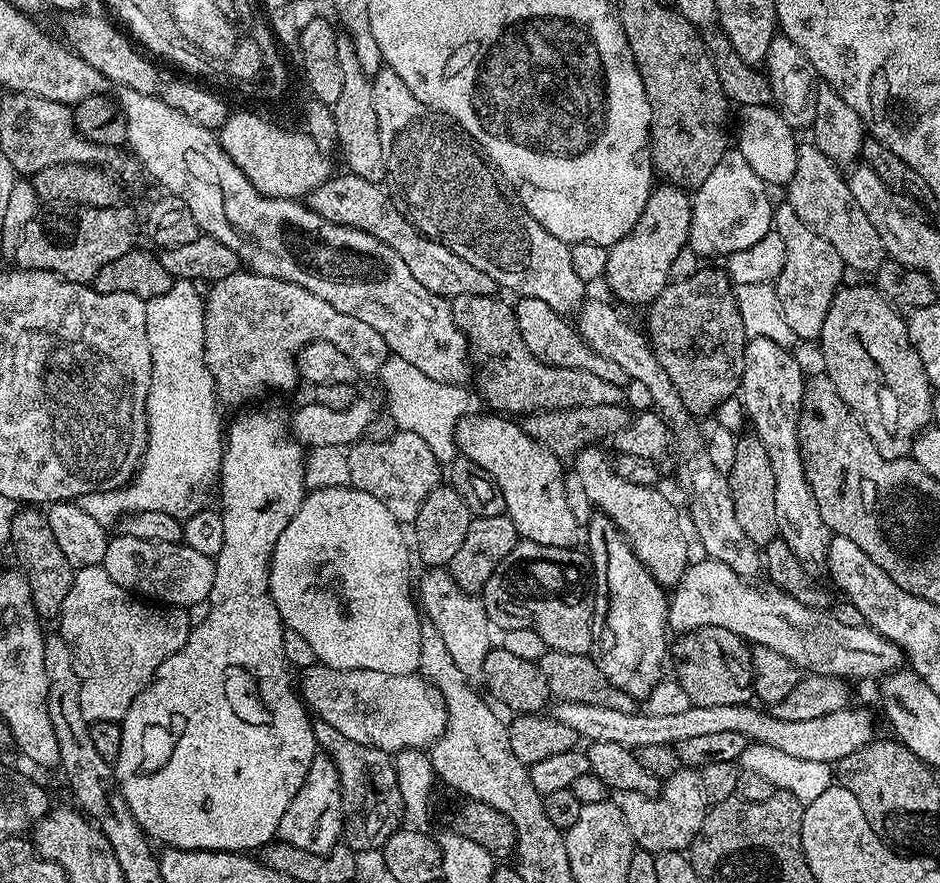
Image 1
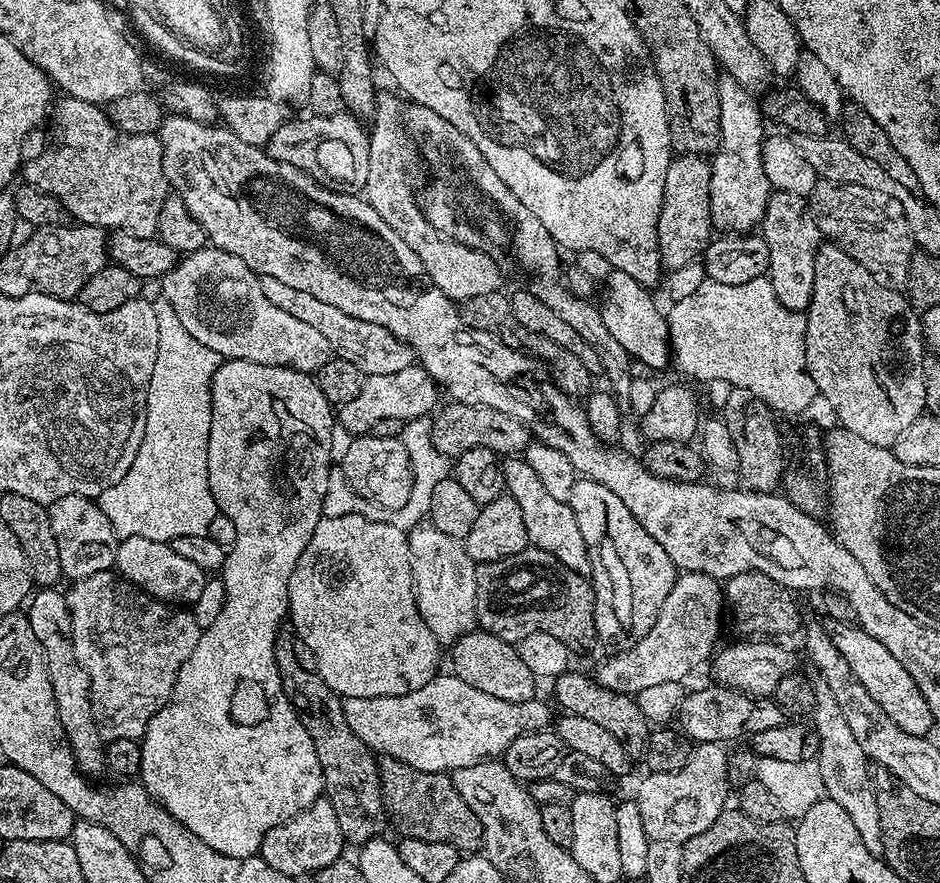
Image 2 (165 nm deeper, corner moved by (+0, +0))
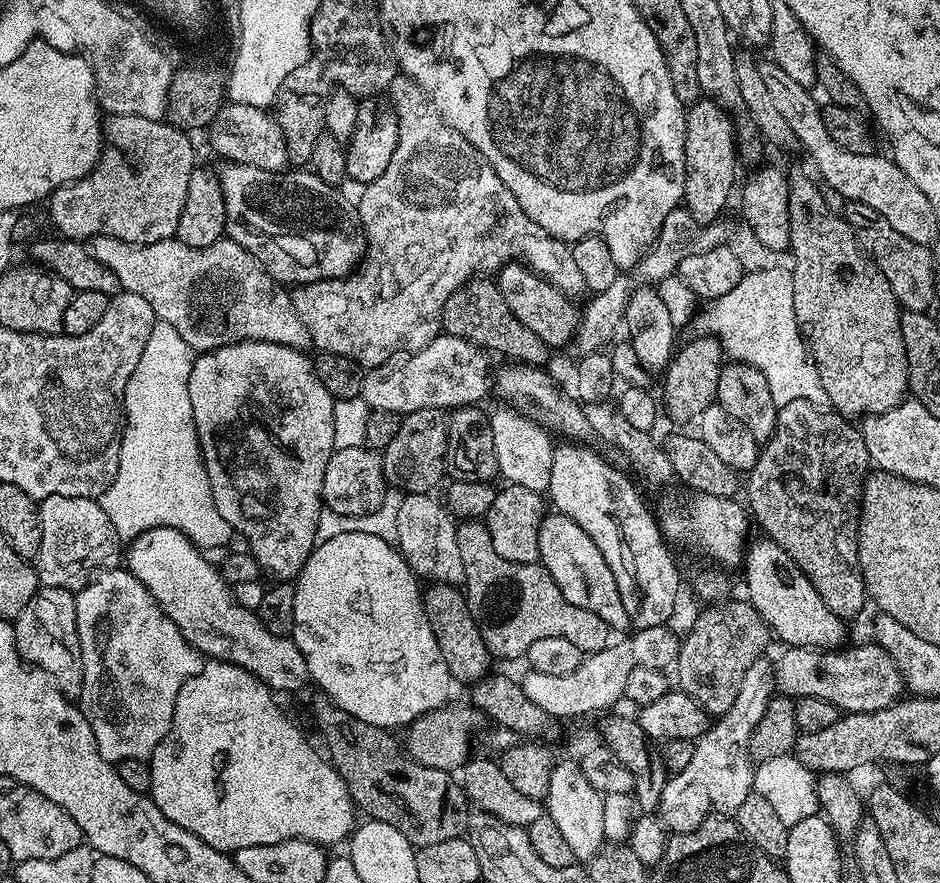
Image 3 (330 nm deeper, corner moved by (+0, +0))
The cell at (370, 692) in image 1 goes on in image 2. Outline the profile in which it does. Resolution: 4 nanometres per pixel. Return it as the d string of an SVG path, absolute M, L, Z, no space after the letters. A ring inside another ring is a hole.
M437 674L430 682L426 682L426 686L401 696L347 698L344 700L344 713L351 730L373 753L398 758L418 770L451 773L503 755L510 743L524 733L545 731L553 723L554 715L542 700L502 702L502 698L494 698L491 694L482 694L482 690L474 690L474 686L466 686L466 682L457 676Z

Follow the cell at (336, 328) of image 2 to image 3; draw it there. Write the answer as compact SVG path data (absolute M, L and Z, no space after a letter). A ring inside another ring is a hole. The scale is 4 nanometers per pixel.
M397 74L390 82L386 96L398 118L398 146L394 150L394 158L390 158L390 166L386 166L382 178L378 178L373 184L367 185L361 191L364 193L360 196L358 223L366 237L366 255L362 261L362 267L339 280L315 280L312 284L293 287L290 292L294 302L294 310L298 310L298 318L302 318L302 326L306 326L306 330L310 330L313 345L320 352L342 354L365 369L377 368L380 364L399 357L401 354L417 352L419 348L428 345L435 336L441 335L442 310L446 306L446 298L450 298L450 294L454 294L454 290L458 290L463 284L467 284L469 280L479 277L481 274L495 274L504 265L513 262L522 263L533 272L537 272L539 276L545 276L555 288L562 290L562 294L566 294L569 298L580 298L580 295L585 295L588 292L586 278L582 278L581 272L578 271L578 265L574 262L572 244L542 230L542 226L538 226L538 222L534 222L534 218L530 218L530 214L526 214L526 210L522 210L522 206L518 206L518 198L514 198L514 194L510 194L510 190L506 190L506 182L502 182L502 178L498 178L498 174L492 169L490 162L486 162L486 158L477 148L470 146L470 142L466 142L466 138L462 138L462 134L458 134L458 130L454 130L444 121L442 114L438 114L434 102L422 90L422 86L414 83L409 76Z

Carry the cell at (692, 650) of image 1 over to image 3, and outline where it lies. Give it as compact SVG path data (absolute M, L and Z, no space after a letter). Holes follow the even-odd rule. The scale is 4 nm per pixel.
M875 642L847 648L785 647L784 653L774 660L775 691L779 695L793 698L826 698L826 702L836 705L844 714L882 710L901 699L906 688L904 676L885 648Z

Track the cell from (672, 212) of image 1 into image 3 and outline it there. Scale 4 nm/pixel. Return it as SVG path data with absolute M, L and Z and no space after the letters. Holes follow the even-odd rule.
M701 98L691 105L686 112L686 134L684 135L684 198L683 207L688 207L688 216L700 224L710 224L728 204L728 191L736 180L738 165L738 128L732 125L727 111L715 100Z

